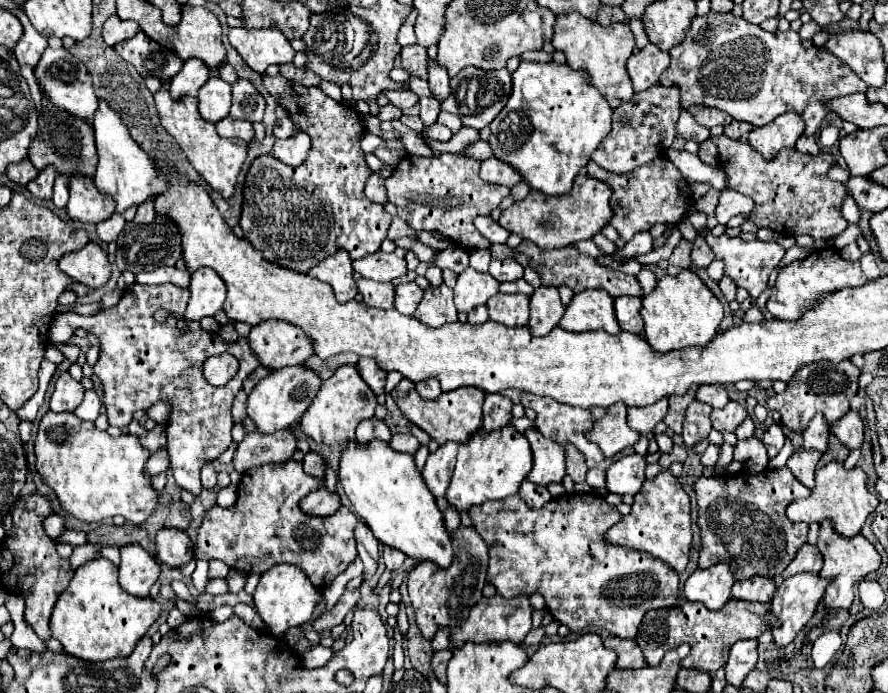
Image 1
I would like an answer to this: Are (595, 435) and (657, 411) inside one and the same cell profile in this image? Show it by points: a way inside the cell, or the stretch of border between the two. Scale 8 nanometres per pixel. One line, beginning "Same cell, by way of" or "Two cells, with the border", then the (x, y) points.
Two cells, with the border (627, 407), (628, 426), (632, 430), (639, 432), (641, 435)

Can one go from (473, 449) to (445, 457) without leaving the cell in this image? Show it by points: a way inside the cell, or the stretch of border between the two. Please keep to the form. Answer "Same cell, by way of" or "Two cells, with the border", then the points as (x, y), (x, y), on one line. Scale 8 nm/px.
Two cells, with the border (445, 498), (455, 468), (459, 443)

